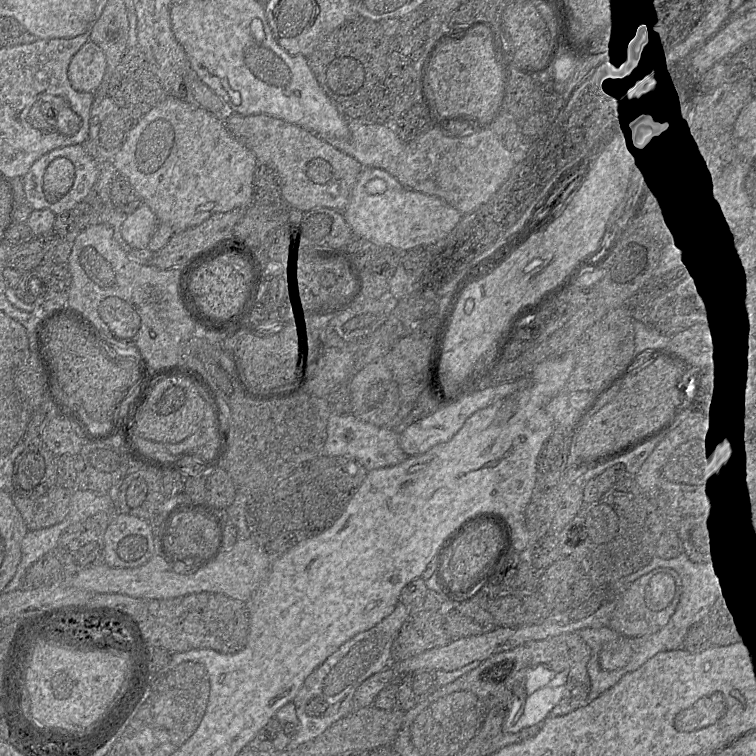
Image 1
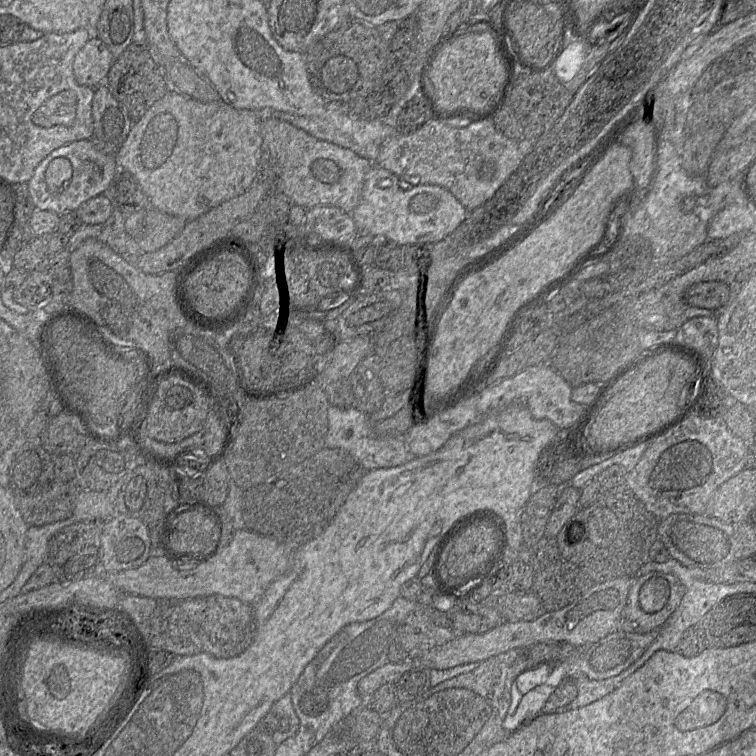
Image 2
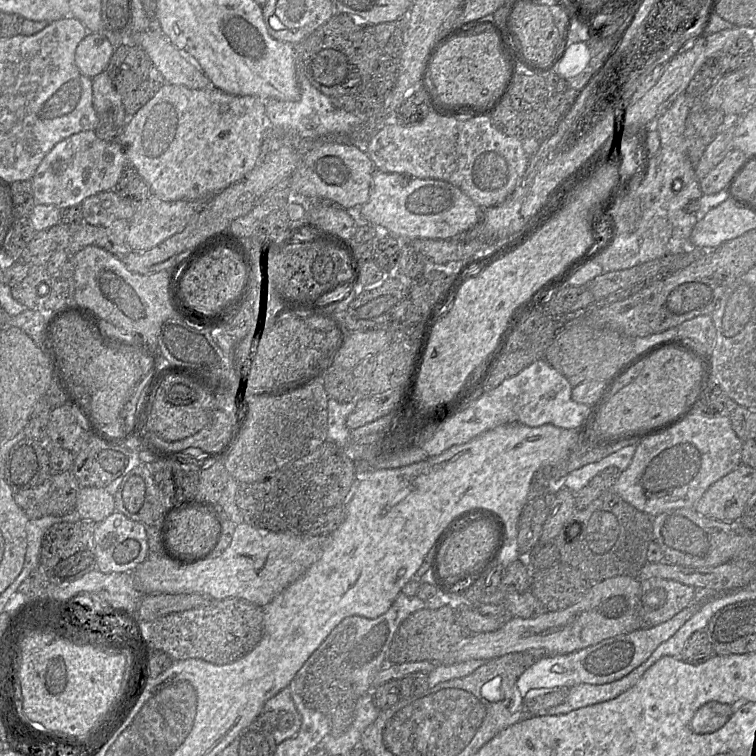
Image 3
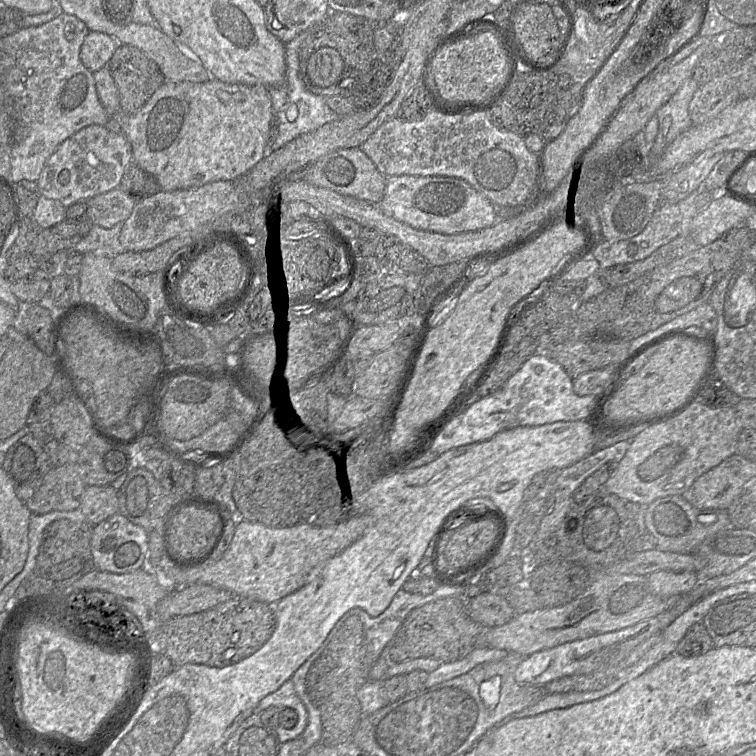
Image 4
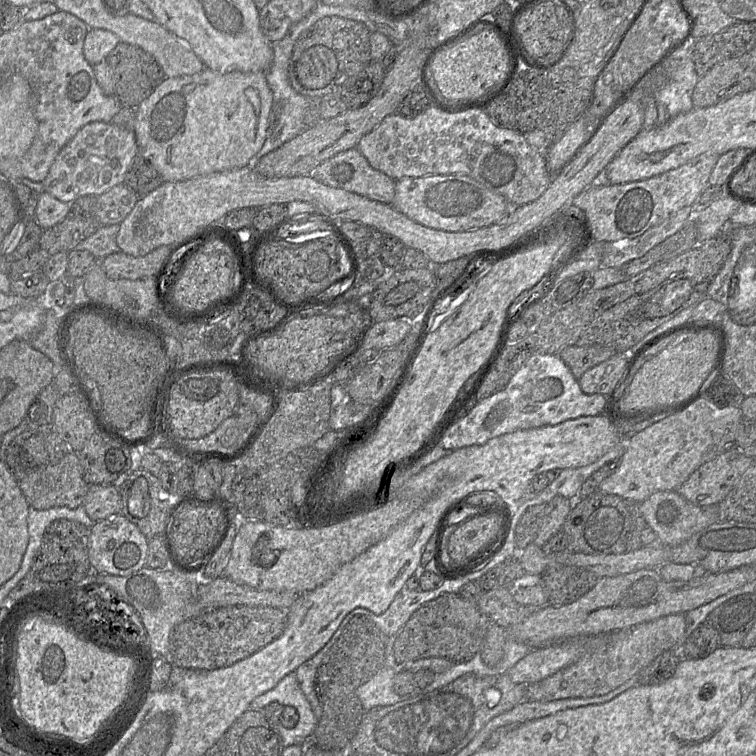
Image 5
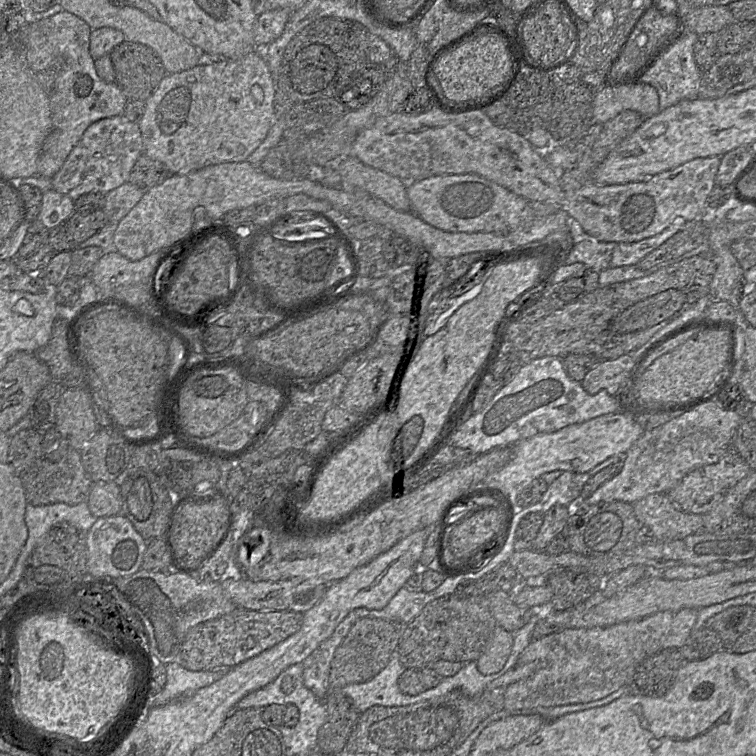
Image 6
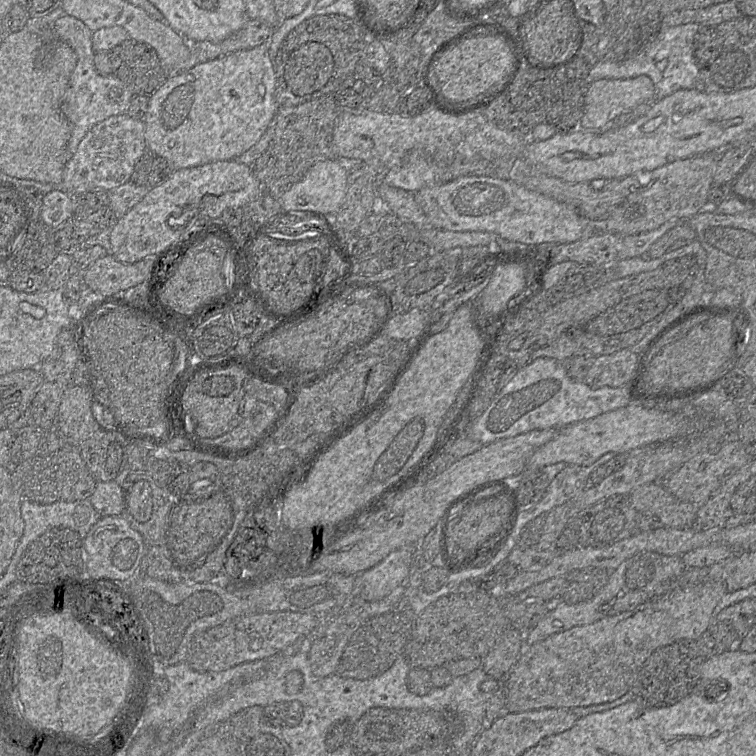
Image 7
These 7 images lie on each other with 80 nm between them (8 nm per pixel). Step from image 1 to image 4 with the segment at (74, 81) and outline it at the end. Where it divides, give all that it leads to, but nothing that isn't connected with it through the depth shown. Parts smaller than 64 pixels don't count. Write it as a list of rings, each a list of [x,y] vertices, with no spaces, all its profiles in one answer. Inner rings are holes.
[[[89,31],[80,48],[80,59],[92,73],[107,66],[117,47],[121,45],[110,35]]]

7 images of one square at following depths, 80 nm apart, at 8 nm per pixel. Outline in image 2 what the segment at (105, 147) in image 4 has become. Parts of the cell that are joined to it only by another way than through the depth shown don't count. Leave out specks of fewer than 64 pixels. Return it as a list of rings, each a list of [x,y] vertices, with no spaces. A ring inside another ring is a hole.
[[[92,139],[74,141],[53,150],[38,164],[27,183],[29,196],[36,209],[49,210],[62,215],[76,211],[86,201],[107,192],[118,171],[115,154],[99,151]],[[60,157],[67,158],[71,162],[73,173],[69,186],[61,193],[53,193],[47,187],[45,173],[50,163]]]

